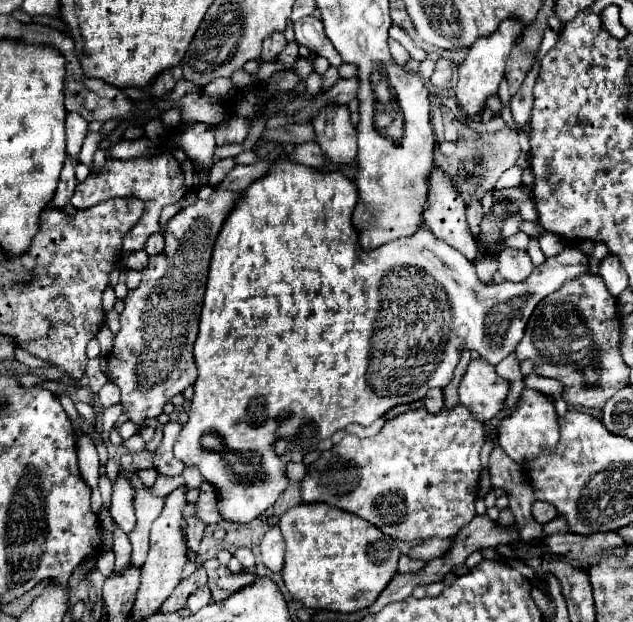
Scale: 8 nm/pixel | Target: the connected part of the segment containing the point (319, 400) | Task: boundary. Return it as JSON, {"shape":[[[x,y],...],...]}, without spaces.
{"shape":[[[279,156],[269,164],[269,170],[263,178],[257,178],[241,196],[235,200],[233,210],[225,218],[221,232],[213,246],[211,266],[209,266],[209,280],[205,290],[205,302],[199,320],[199,334],[195,340],[195,362],[199,368],[199,376],[195,382],[195,396],[191,400],[189,422],[187,422],[187,438],[181,436],[175,442],[175,452],[179,458],[185,460],[187,466],[197,466],[207,482],[211,482],[219,490],[219,512],[229,522],[247,524],[255,520],[263,510],[277,502],[277,496],[287,488],[285,480],[285,464],[287,462],[301,462],[305,452],[317,448],[317,442],[323,438],[331,438],[335,430],[345,428],[347,424],[363,424],[369,426],[377,418],[381,418],[387,410],[397,404],[409,404],[421,400],[429,388],[445,388],[449,384],[451,372],[459,362],[459,352],[463,348],[475,348],[487,362],[501,362],[507,358],[515,346],[521,342],[527,320],[535,306],[549,296],[551,292],[559,290],[571,278],[581,274],[589,274],[591,256],[581,252],[579,246],[569,244],[557,256],[547,258],[541,266],[533,268],[531,276],[523,282],[499,282],[499,284],[483,284],[475,274],[474,263],[455,248],[447,246],[443,240],[435,238],[429,228],[421,226],[411,238],[399,238],[387,242],[373,250],[363,250],[359,244],[359,230],[353,224],[353,210],[357,206],[357,188],[355,184],[345,178],[341,172],[323,172],[311,170],[299,162],[293,162],[287,156]]]}

